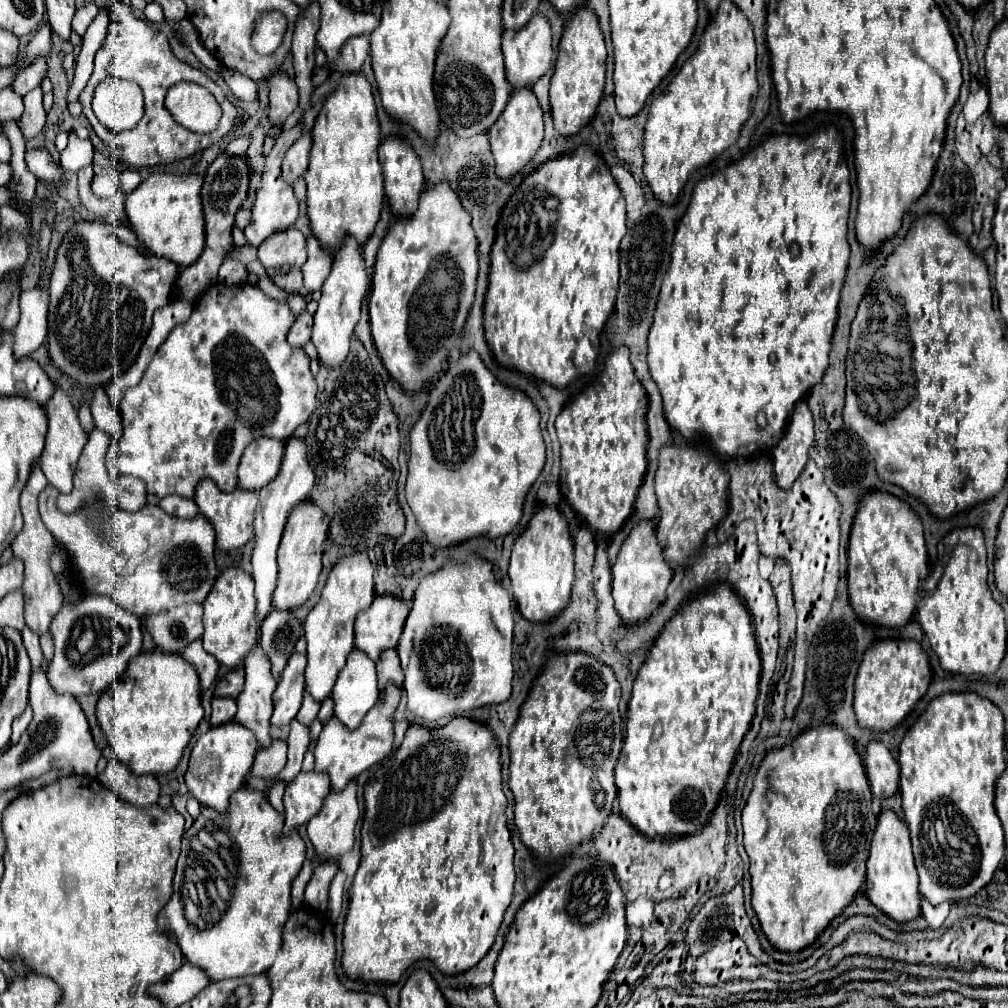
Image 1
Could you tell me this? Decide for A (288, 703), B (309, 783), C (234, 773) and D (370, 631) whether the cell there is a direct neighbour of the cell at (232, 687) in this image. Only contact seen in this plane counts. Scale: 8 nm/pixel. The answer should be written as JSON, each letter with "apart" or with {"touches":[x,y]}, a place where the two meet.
{"A":"apart","B":"apart","C":"apart","D":"apart"}

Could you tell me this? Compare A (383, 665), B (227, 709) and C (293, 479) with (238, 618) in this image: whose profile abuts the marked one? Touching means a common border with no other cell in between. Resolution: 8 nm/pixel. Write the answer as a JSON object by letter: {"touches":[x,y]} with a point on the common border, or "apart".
{"A":"apart","B":"apart","C":{"touches":[255,598]}}

